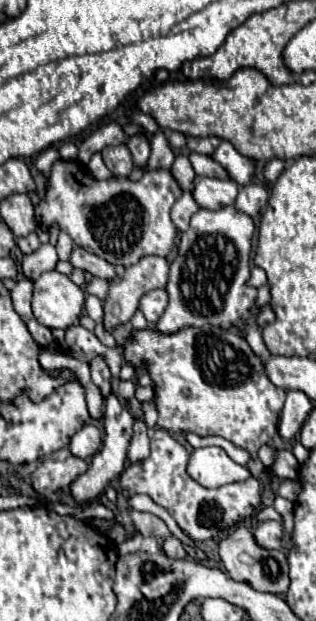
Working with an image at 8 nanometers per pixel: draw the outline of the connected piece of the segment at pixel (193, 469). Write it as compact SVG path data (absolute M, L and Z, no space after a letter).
M207 446L191 452L187 472L193 480L197 480L201 486L217 488L231 482L245 482L251 478L251 472L247 466L241 466L233 462L227 452L219 446Z

